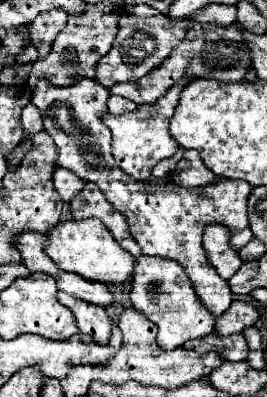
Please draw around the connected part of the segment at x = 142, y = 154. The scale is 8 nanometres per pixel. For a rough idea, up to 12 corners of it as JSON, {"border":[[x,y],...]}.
{"border":[[188,79],[134,113],[104,115],[116,165],[146,181],[178,149],[170,117]]}

